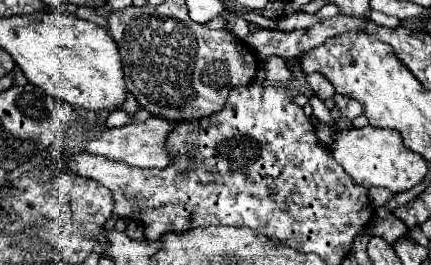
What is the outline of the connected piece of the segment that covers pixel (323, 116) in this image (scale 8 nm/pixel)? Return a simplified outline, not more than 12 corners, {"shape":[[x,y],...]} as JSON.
{"shape":[[310,97],[314,117],[318,121],[332,125],[332,115],[318,99]]}

